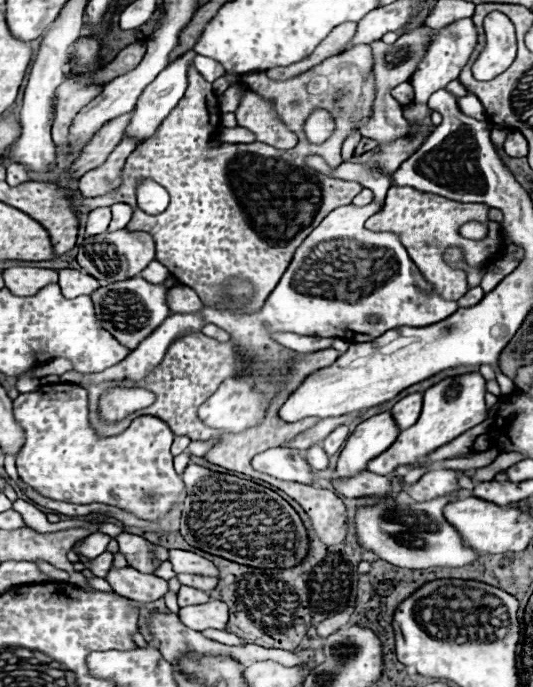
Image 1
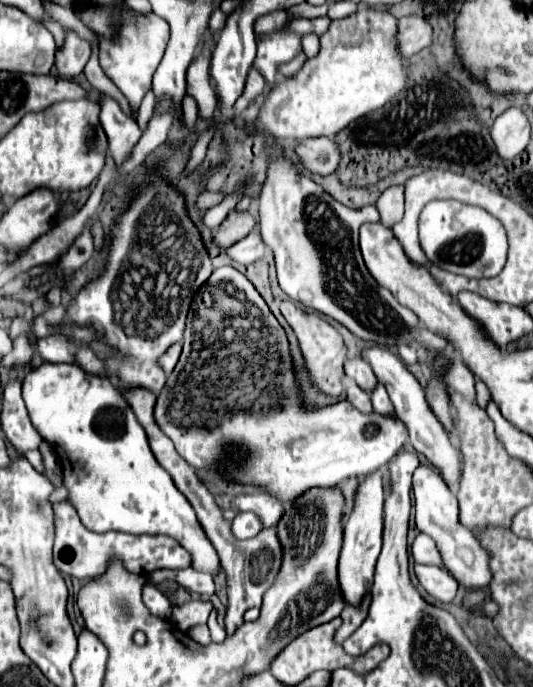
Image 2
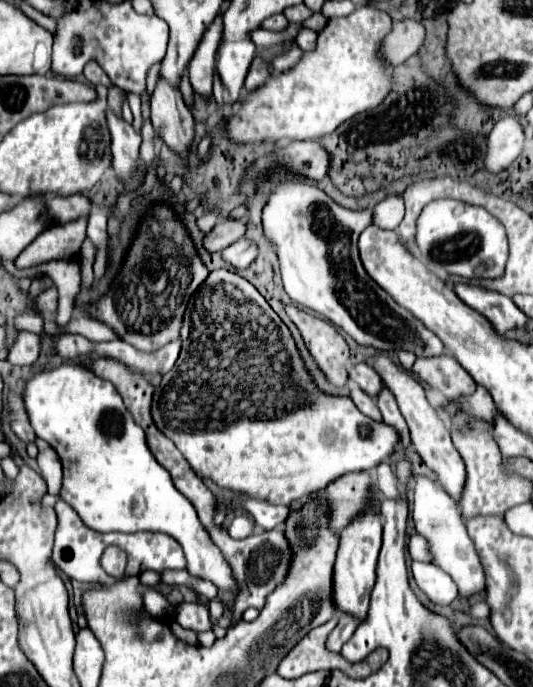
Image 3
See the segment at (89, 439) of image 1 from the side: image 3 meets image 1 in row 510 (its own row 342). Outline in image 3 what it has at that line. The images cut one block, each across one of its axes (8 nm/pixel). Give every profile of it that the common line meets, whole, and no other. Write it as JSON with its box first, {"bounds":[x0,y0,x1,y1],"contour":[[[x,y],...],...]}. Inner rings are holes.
{"bounds":[90,206,208,352],"contour":[[[156,206],[144,216],[148,216],[150,220],[156,220],[156,222],[140,222],[140,230],[126,256],[126,264],[112,278],[110,290],[104,294],[104,298],[100,298],[90,308],[90,312],[94,318],[112,326],[120,334],[120,338],[126,340],[128,344],[136,346],[142,352],[152,352],[180,336],[180,326],[182,326],[182,316],[184,316],[186,304],[188,304],[190,296],[196,292],[196,288],[202,284],[202,280],[206,280],[208,270],[200,262],[188,232],[184,230],[180,218],[176,218],[176,214],[172,212],[170,206]]]}

